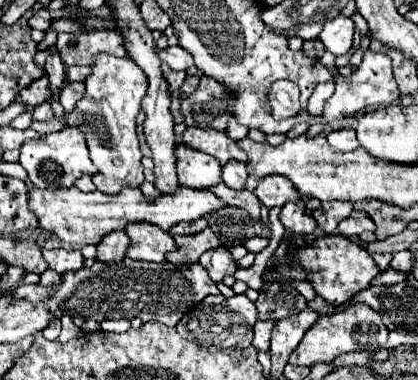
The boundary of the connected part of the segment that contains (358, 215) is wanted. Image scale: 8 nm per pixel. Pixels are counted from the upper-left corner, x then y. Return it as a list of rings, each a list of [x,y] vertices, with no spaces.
[[[354,211],[348,219],[340,221],[338,225],[338,233],[346,237],[354,237],[354,235],[360,235],[362,231],[374,231],[374,229],[376,229],[374,221],[364,211]]]

